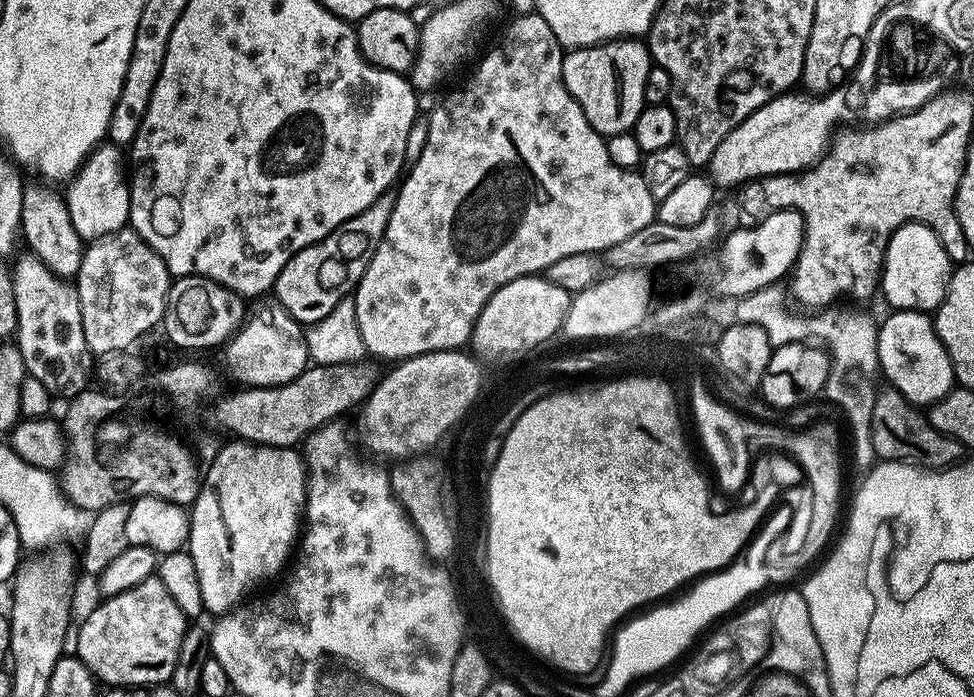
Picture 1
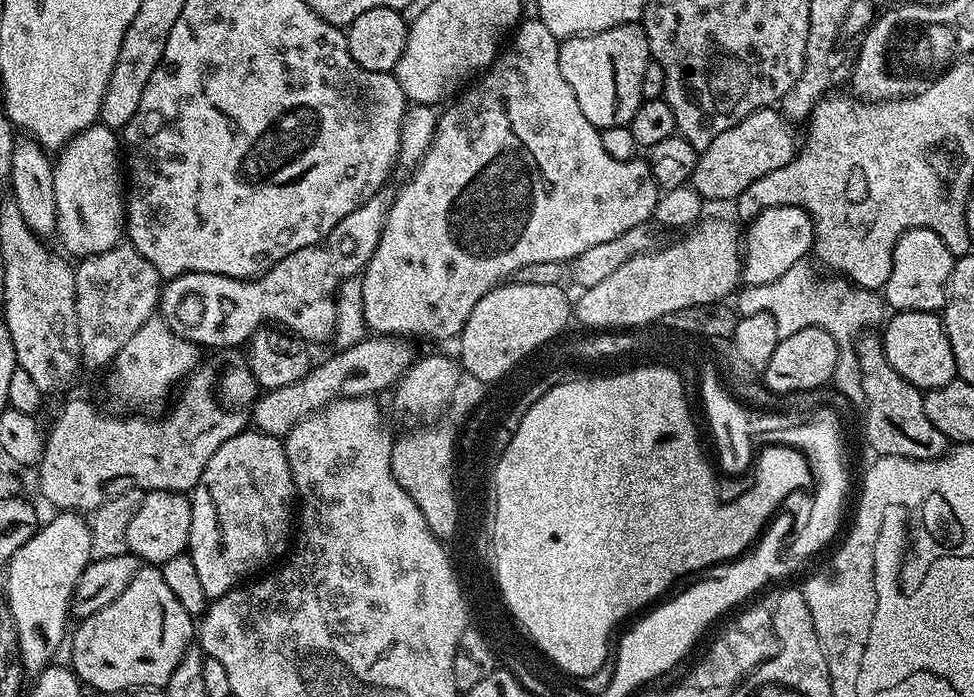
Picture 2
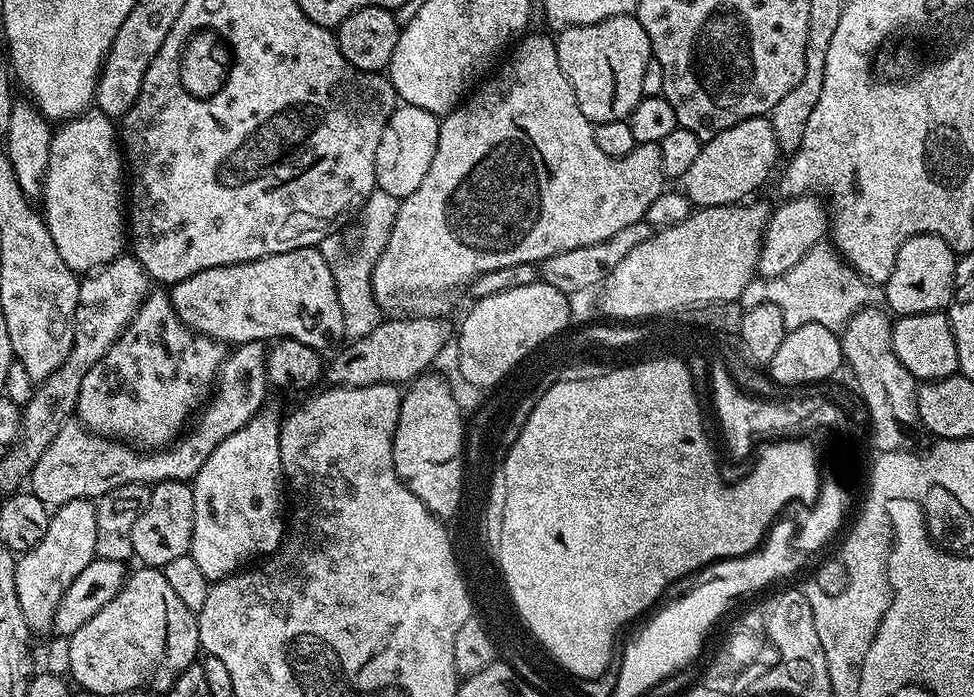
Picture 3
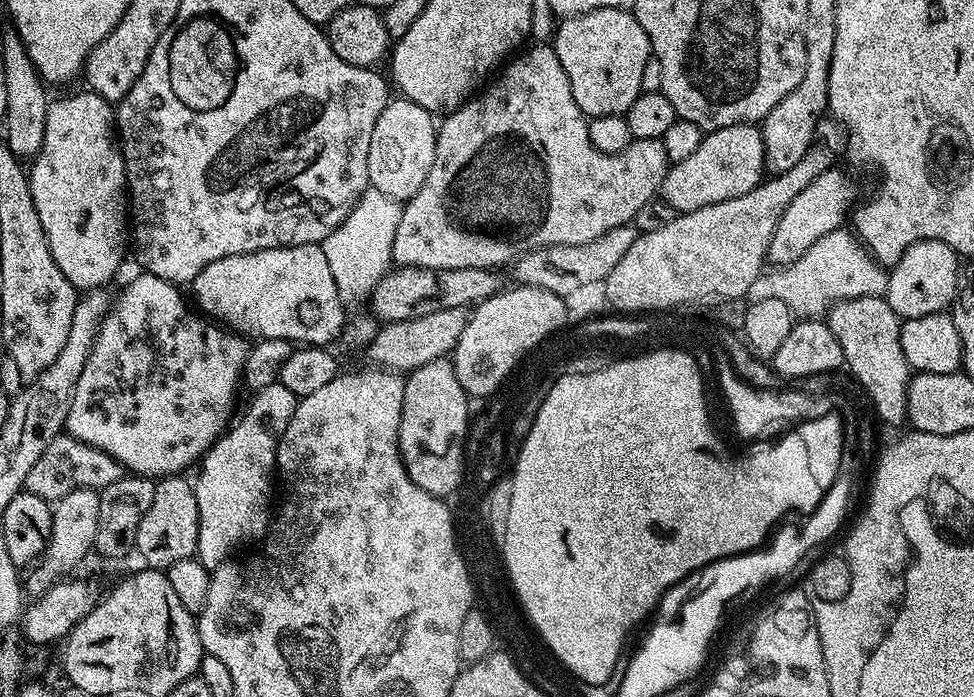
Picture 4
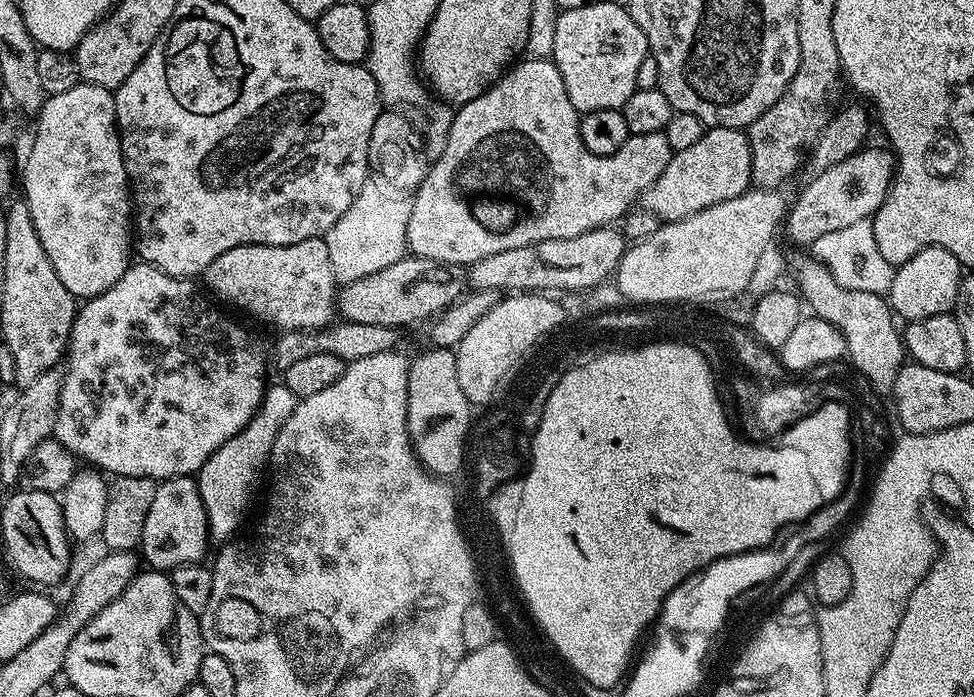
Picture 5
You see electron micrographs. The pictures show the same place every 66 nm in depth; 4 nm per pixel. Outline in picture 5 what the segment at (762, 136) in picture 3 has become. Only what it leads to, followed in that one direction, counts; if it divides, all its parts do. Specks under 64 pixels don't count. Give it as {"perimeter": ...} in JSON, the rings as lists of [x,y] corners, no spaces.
{"perimeter":[[[709,128],[704,136],[686,149],[678,149],[672,153],[672,161],[658,174],[658,182],[654,182],[644,191],[642,207],[652,212],[662,222],[690,218],[690,214],[698,214],[698,210],[706,210],[718,202],[726,202],[730,198],[738,198],[748,191],[752,184],[752,155],[747,131],[738,128]]]}

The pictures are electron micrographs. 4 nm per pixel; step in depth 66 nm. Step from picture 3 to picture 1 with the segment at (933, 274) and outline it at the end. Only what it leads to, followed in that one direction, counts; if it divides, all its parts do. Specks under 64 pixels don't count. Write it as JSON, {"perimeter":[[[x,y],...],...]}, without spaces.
{"perimeter":[[[904,224],[890,238],[884,255],[882,296],[884,292],[885,298],[896,310],[935,313],[944,300],[953,271],[954,261],[934,230],[924,224]]]}

